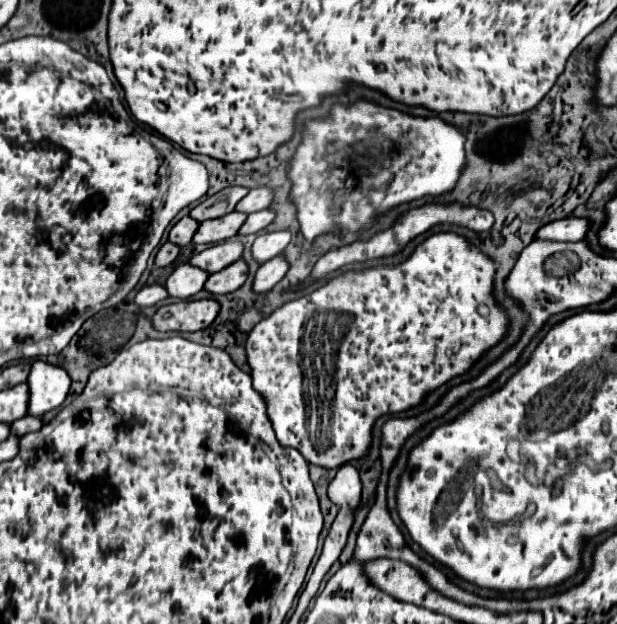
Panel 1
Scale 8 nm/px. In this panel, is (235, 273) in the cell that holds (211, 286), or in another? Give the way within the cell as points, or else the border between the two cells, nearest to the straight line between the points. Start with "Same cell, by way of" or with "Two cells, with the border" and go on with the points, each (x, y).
Same cell, by way of (213, 288)

